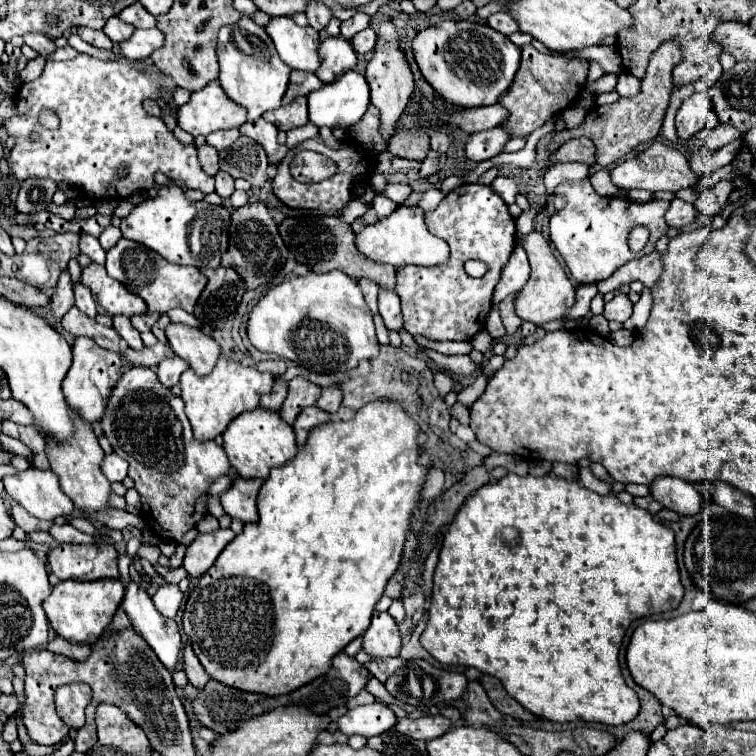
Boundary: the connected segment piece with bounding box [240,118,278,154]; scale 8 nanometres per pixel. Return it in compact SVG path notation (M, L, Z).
M258 118L254 122L242 124L240 132L244 136L250 136L252 140L256 140L258 144L262 144L264 150L266 150L266 154L272 154L278 148L278 140L276 140L278 130L276 130L276 126L272 122L266 122L264 118Z

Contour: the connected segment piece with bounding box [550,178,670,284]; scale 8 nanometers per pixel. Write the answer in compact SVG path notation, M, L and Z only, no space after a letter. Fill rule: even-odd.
M588 178L576 182L566 180L556 186L554 194L566 196L568 204L564 210L556 212L550 218L550 240L564 258L578 284L596 284L600 280L610 278L626 262L650 254L658 238L668 232L668 224L664 220L664 214L670 208L668 200L652 200L638 204L628 198L600 196L594 192ZM634 226L644 226L650 232L650 240L640 252L632 252L628 248L628 234Z

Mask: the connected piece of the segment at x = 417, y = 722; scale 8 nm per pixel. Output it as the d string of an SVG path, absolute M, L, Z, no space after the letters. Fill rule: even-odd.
M426 716L426 718L402 718L396 724L396 730L400 734L406 734L410 738L420 740L432 740L440 738L452 728L452 722L446 716Z

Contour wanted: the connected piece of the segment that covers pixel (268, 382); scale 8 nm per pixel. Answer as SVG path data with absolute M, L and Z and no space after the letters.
M220 356L218 364L208 376L196 376L194 370L186 370L180 378L180 386L182 386L182 400L186 404L186 416L194 430L194 438L200 442L214 440L218 434L226 430L232 418L240 416L246 410L258 408L260 396L270 392L272 384L274 384L272 374L258 372L256 368L242 366L240 362L228 360L224 356Z

